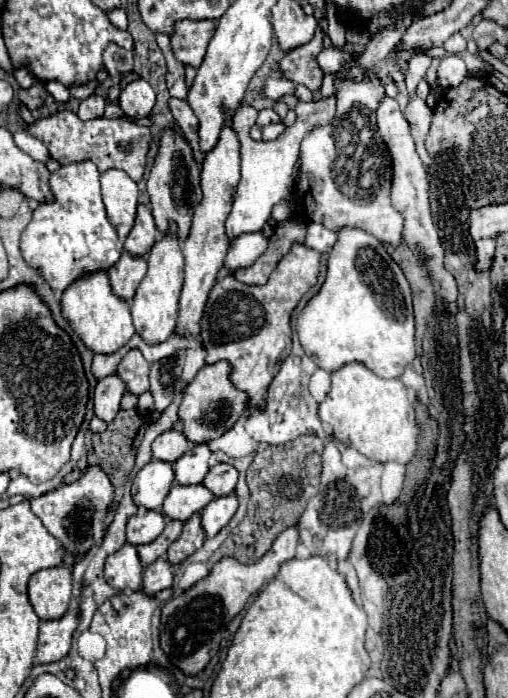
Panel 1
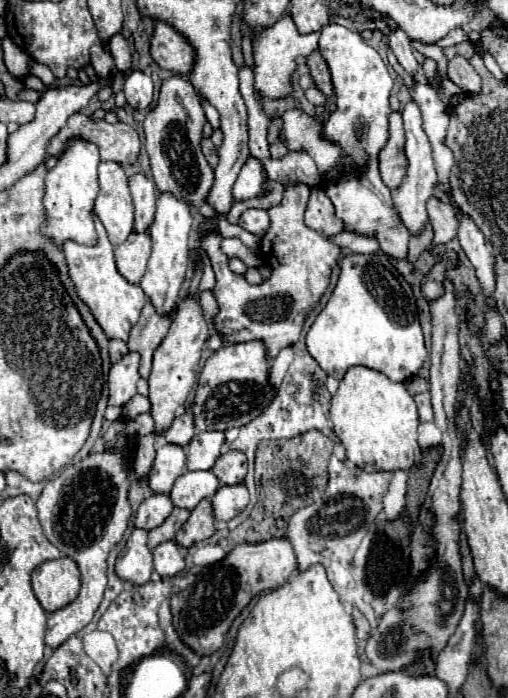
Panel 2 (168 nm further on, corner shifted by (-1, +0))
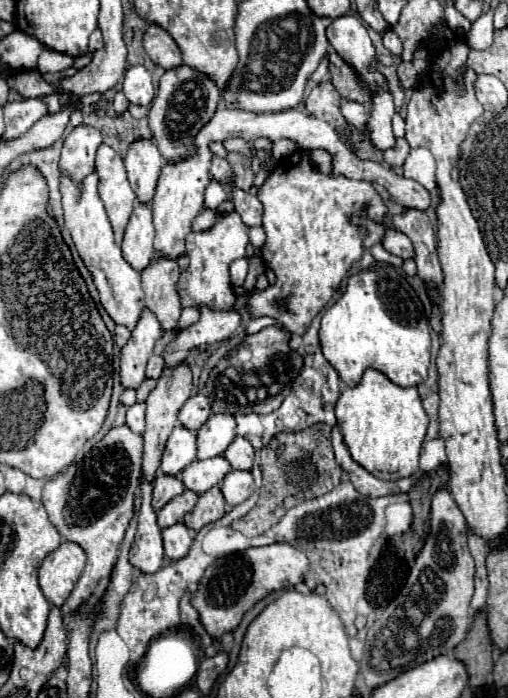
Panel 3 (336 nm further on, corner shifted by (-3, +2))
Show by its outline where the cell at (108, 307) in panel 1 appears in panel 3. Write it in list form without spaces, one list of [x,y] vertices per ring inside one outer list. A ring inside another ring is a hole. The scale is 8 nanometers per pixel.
[[[93,170],[81,182],[75,182],[69,174],[61,174],[59,190],[63,194],[63,212],[65,212],[65,228],[71,232],[73,242],[95,278],[95,286],[101,294],[101,304],[105,306],[107,314],[115,320],[115,324],[123,324],[129,330],[135,328],[139,320],[139,310],[145,306],[141,276],[135,268],[131,268],[121,254],[121,248],[113,240],[113,230],[109,218],[105,214],[103,202],[97,194],[97,172]]]

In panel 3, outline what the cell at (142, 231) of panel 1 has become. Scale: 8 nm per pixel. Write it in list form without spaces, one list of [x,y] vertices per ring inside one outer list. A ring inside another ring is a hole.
[[[137,138],[129,144],[125,154],[125,168],[135,190],[139,202],[151,202],[155,194],[155,182],[159,178],[159,170],[165,162],[153,138]]]

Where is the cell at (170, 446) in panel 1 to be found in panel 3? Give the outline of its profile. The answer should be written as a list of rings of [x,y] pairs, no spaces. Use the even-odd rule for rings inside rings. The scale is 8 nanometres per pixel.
[[[195,394],[195,396],[191,396],[185,404],[183,404],[183,408],[181,408],[181,412],[179,412],[179,422],[183,424],[183,426],[187,426],[189,430],[199,430],[207,420],[209,420],[209,416],[213,414],[213,410],[211,410],[211,400],[205,396],[205,394]]]

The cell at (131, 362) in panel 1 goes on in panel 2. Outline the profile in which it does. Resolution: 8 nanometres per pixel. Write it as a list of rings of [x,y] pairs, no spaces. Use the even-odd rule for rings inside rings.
[[[147,302],[141,312],[139,322],[133,326],[129,334],[129,340],[127,340],[129,350],[141,354],[141,364],[139,364],[141,378],[147,378],[151,372],[153,352],[165,338],[165,332],[169,330],[169,320],[171,316],[159,316],[155,308]]]

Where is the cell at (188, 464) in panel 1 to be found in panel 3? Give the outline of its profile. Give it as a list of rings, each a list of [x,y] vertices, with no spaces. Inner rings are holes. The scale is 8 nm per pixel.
[[[213,414],[197,432],[197,458],[213,458],[225,452],[235,438],[235,416]]]

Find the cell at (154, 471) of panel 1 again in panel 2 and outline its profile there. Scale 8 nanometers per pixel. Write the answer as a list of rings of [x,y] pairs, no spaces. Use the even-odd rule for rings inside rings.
[[[165,444],[157,450],[153,468],[147,474],[149,490],[155,494],[169,494],[177,476],[185,472],[185,450],[175,444]]]

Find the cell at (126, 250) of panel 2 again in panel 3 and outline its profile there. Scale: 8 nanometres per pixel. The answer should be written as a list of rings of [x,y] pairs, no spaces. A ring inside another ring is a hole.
[[[137,202],[135,210],[129,218],[125,238],[123,238],[123,258],[135,266],[135,270],[143,270],[147,262],[153,258],[153,238],[155,228],[151,222],[151,208],[149,204]]]

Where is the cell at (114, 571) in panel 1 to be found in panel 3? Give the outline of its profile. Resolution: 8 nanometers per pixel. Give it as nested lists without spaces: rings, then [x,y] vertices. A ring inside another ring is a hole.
[[[141,482],[141,490],[143,506],[139,512],[139,526],[129,552],[129,560],[137,570],[151,574],[163,566],[163,540],[161,528],[157,526],[157,514],[151,506],[151,484]]]

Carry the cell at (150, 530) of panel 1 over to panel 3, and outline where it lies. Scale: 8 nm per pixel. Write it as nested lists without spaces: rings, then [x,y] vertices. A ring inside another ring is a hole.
[[[159,472],[157,478],[153,480],[153,508],[161,510],[171,498],[175,498],[177,494],[183,494],[183,490],[185,486],[179,476]]]

